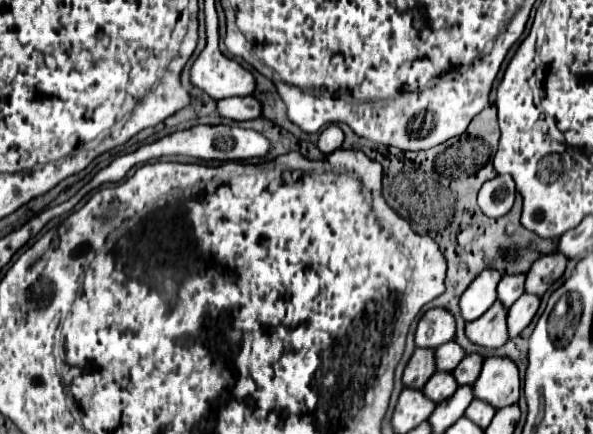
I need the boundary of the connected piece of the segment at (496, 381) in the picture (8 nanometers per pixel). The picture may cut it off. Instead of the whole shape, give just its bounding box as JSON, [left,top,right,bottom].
[473,357,519,409]

